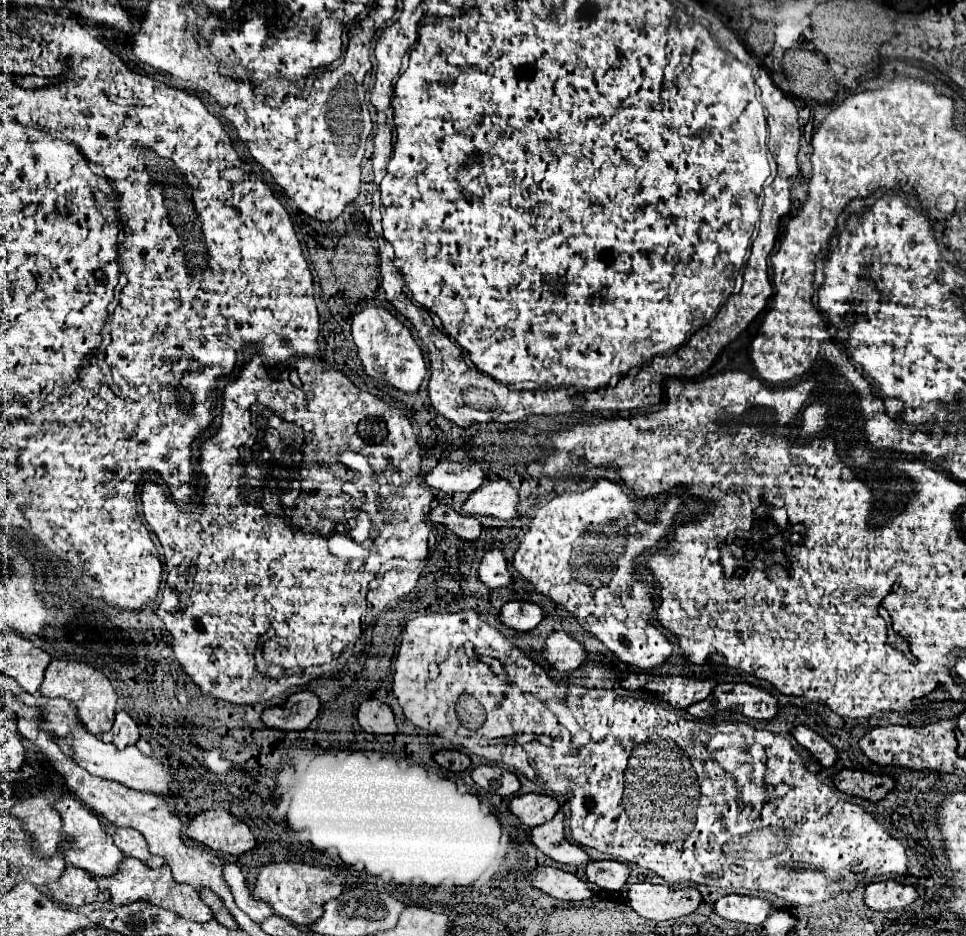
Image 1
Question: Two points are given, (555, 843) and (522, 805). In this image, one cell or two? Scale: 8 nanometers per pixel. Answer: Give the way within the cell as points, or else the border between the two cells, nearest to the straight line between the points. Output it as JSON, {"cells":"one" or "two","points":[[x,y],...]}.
{"cells":"two","points":[[530,829],[540,826],[545,822],[549,822],[549,820],[552,820],[553,816],[555,816],[555,814],[560,809]]}

